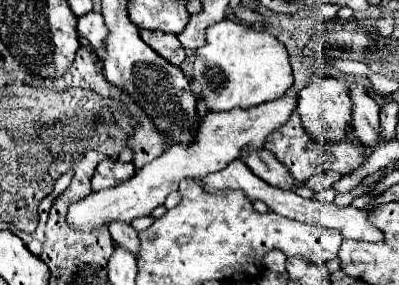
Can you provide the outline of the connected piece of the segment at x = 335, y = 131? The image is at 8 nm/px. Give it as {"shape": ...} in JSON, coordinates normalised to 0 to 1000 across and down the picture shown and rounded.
{"shape":[[[797,253],[777,274],[777,288],[747,323],[747,400],[757,407],[762,449],[772,470],[782,470],[792,491],[832,498],[832,491],[862,491],[877,463],[882,428],[882,358],[872,344],[872,302],[862,281],[842,281],[817,267],[812,253]]]}

